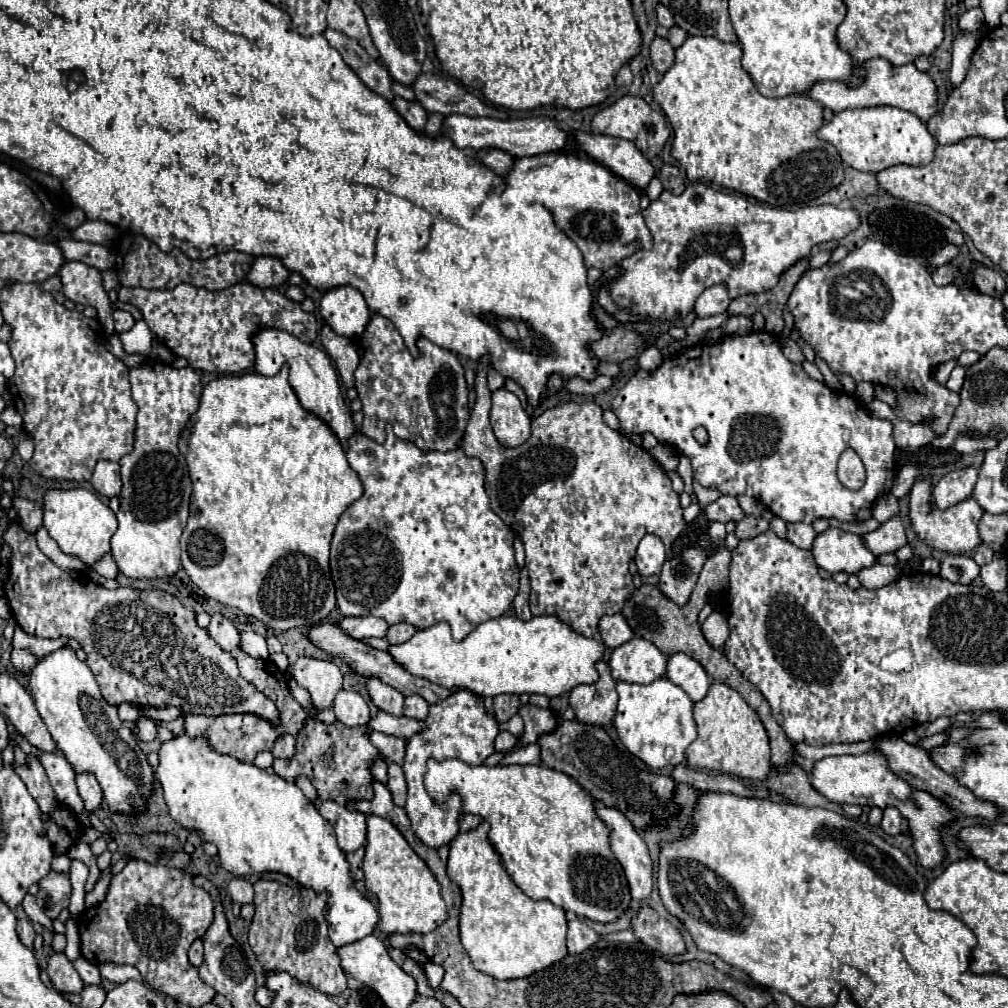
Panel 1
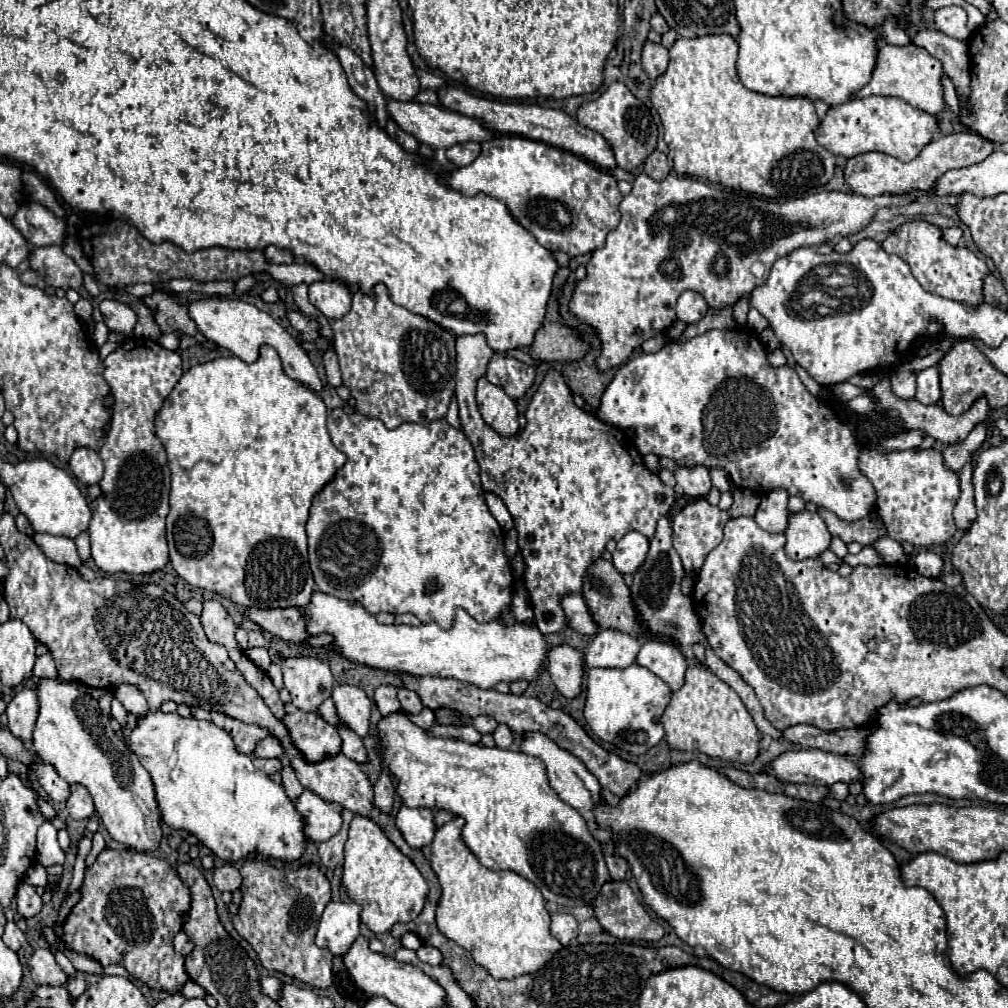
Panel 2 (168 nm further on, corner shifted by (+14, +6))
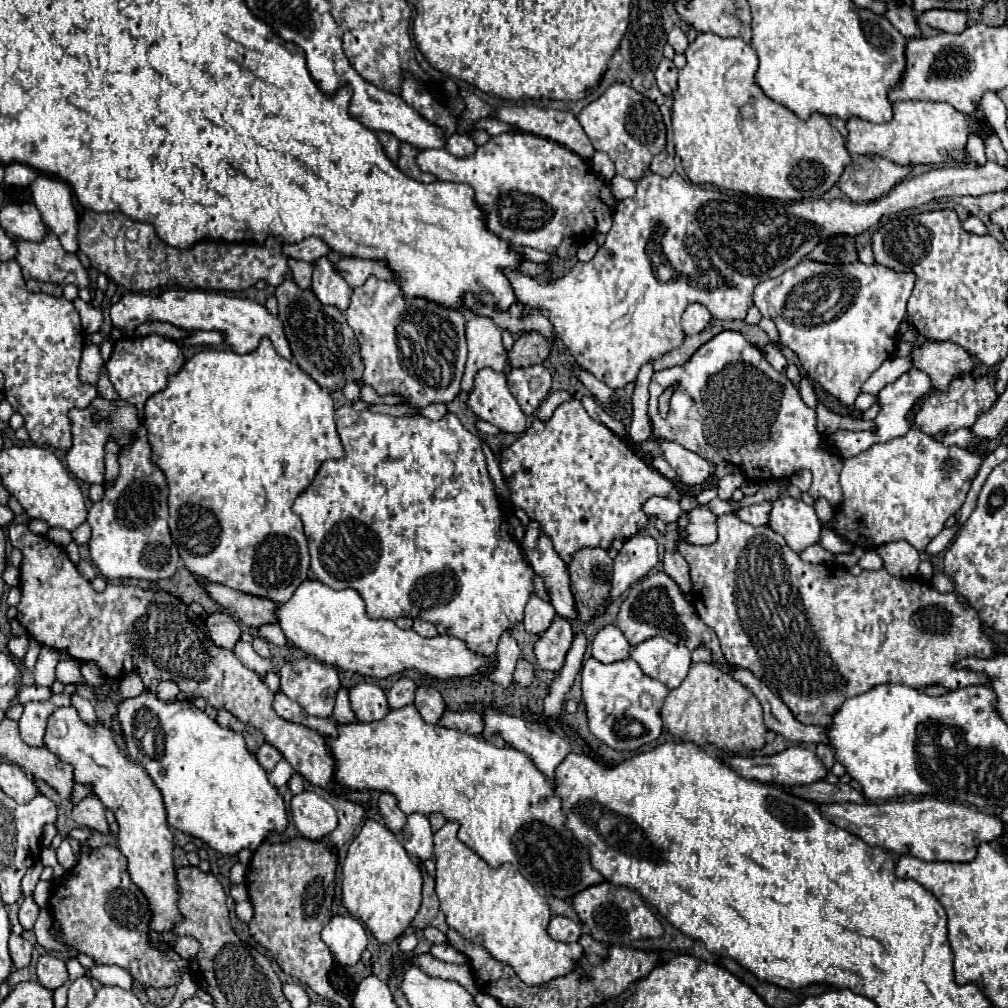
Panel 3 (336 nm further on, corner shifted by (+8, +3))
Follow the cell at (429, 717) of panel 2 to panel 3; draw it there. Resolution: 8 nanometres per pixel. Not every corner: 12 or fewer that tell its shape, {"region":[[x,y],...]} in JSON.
{"region":[[445,712],[441,726],[473,734],[483,732],[481,714]]}

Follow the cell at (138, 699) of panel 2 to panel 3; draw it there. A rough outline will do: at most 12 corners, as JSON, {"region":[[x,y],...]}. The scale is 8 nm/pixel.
{"region":[[137,672],[121,678],[123,698],[139,696],[145,690]]}

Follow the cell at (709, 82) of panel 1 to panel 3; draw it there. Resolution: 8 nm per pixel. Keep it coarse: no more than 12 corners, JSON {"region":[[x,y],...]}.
{"region":[[741,38],[689,42],[673,142],[693,184],[821,198],[851,162],[827,116],[755,82]]}

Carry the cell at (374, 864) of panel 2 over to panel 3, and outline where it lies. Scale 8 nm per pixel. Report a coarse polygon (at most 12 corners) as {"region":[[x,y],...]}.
{"region":[[367,820],[343,864],[343,906],[381,944],[421,906],[421,870]]}

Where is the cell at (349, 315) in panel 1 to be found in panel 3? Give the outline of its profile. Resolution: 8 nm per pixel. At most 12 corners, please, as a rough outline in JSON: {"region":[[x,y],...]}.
{"region":[[325,256],[313,264],[311,290],[345,310],[351,286]]}

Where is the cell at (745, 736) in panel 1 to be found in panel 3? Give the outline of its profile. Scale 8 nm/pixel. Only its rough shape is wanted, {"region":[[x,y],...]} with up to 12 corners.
{"region":[[691,664],[661,708],[683,742],[749,754],[759,700],[713,664]]}

